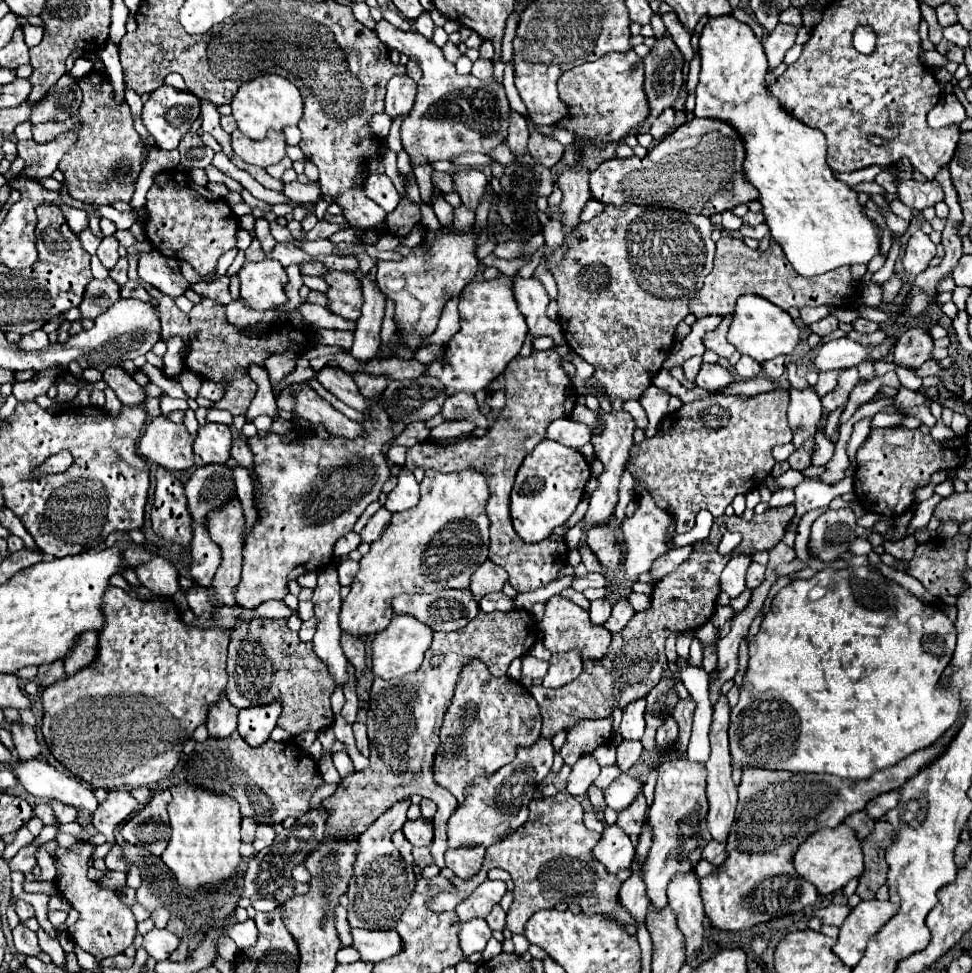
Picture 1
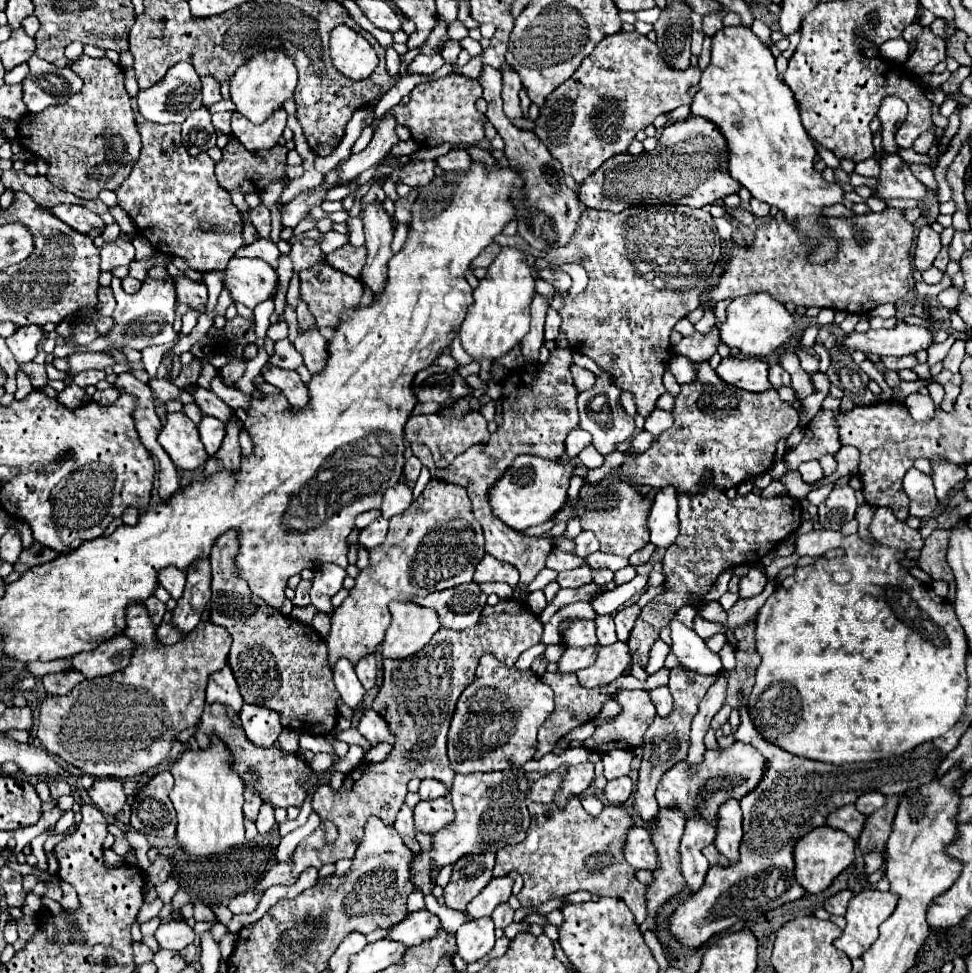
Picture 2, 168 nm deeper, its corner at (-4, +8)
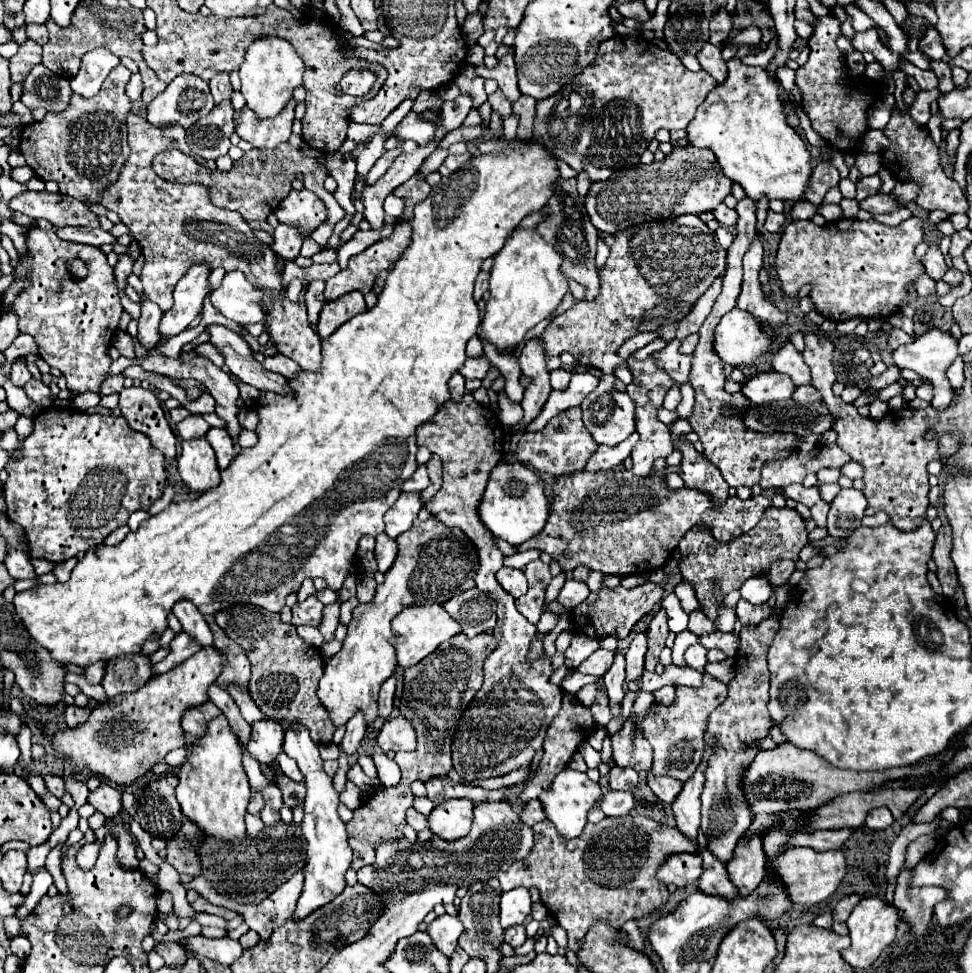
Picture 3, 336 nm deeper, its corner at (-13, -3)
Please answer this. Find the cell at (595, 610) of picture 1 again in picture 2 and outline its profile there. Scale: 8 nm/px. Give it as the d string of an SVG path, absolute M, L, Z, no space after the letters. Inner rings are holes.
M609 615L607 617L595 617L595 623L597 623L599 645L613 645L613 641L617 641L613 619Z

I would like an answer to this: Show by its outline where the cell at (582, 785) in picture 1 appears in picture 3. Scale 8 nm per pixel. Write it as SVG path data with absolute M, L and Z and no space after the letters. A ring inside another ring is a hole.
M564 768L552 782L552 786L542 792L540 802L544 804L544 810L546 810L546 818L554 822L556 830L566 836L566 838L578 838L582 834L582 828L586 824L586 814L590 812L590 808L594 806L594 802L602 796L600 792L600 786L598 782L592 782L584 772L578 772L578 770L570 770L570 768Z

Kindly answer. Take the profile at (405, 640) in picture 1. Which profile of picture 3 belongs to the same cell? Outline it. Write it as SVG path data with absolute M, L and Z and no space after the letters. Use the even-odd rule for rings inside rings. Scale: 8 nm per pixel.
M438 604L404 608L392 620L392 628L398 634L398 638L392 640L392 646L396 648L396 660L398 660L398 666L402 666L402 668L410 668L410 666L418 664L428 654L432 654L442 642L450 640L454 634L460 632L460 624L454 618L450 618L448 612L442 610L442 606L438 606Z

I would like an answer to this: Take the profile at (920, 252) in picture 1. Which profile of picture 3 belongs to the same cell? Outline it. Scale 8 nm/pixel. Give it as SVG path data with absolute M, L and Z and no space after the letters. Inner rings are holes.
M932 244L932 246L928 248L928 252L926 252L924 258L922 258L922 264L924 264L924 268L926 268L926 274L928 274L932 280L942 280L944 272L948 270L948 266L946 266L946 262L944 262L944 256L942 256L942 252L940 252L940 248L938 248L936 244Z

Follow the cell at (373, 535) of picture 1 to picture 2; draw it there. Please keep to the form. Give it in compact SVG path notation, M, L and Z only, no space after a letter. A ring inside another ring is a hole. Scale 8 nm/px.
M383 517L375 519L367 529L361 531L361 535L359 535L359 545L365 547L367 551L371 551L373 547L381 545L381 543L385 541L385 535L387 535L387 523L389 523L389 521L383 519Z

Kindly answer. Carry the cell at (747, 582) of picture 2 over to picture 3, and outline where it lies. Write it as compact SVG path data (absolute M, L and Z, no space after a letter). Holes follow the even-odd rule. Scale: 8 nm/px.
M740 598L738 606L736 606L736 614L738 614L742 624L758 624L764 618L770 616L770 604L768 602L764 602L764 604L752 604L752 602Z

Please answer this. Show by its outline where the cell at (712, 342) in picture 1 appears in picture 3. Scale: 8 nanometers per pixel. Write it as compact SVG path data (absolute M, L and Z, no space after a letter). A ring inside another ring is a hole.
M672 340L664 350L656 352L654 356L656 356L660 368L664 368L676 384L686 382L686 378L690 374L692 354L682 354L680 352L680 340Z

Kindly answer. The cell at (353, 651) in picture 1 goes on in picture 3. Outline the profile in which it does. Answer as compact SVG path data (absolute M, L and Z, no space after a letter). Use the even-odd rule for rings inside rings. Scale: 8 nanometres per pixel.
M390 676L382 688L380 688L380 696L378 696L378 714L382 718L388 718L392 712L392 702L394 702L394 690L396 690L396 680Z

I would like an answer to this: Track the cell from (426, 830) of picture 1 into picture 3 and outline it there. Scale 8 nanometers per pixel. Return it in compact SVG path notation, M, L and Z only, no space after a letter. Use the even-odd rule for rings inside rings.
M466 798L448 800L446 804L436 806L428 816L430 830L442 840L464 838L472 826L472 808L474 808L474 802Z

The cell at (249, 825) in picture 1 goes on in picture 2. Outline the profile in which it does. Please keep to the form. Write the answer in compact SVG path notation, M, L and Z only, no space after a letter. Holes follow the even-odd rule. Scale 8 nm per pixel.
M245 789L245 805L243 805L243 813L247 819L255 821L257 819L257 813L259 813L259 807L261 807L261 797L257 797L255 791L251 789Z

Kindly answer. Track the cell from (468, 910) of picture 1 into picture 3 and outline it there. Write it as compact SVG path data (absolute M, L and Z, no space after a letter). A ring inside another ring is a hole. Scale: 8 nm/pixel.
M514 888L502 894L500 898L500 924L502 928L522 924L530 914L530 892L528 888Z

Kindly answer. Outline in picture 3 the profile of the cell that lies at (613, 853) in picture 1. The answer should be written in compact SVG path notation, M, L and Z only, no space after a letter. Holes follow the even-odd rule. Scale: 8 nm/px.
M680 852L680 854L670 854L666 860L658 866L658 880L662 880L666 886L674 884L678 888L692 886L698 876L702 874L702 860L696 854Z

